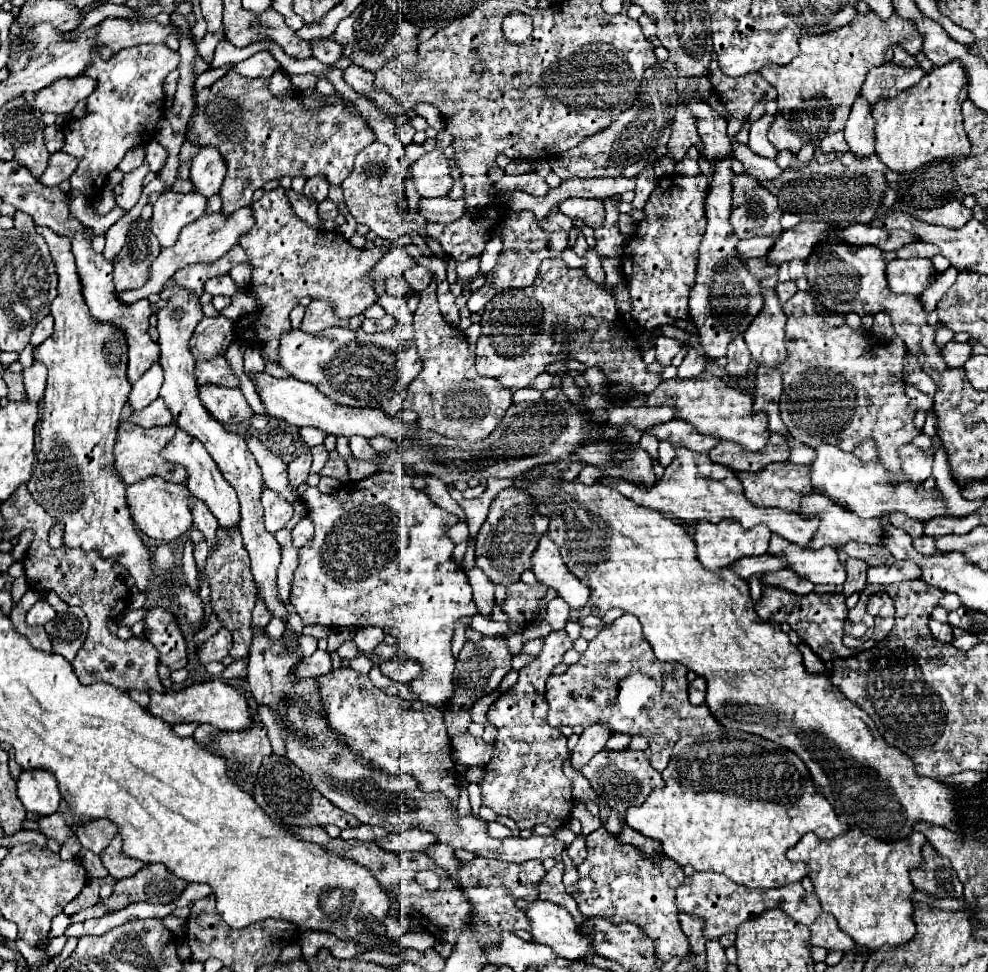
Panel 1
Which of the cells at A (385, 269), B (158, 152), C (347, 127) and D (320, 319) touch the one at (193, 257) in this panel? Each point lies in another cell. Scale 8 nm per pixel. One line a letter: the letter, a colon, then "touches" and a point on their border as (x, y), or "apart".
A: apart
B: apart
C: touches (234, 213)
D: apart

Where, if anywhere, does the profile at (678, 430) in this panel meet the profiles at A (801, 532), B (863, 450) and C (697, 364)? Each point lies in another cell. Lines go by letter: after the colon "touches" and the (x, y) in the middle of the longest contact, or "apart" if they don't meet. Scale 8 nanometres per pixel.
A: touches (688, 449)
B: apart
C: apart

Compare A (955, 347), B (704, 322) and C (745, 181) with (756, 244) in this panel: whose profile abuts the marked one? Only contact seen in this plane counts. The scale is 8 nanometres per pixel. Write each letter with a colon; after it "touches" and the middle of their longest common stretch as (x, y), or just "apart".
A: apart
B: touches (738, 253)
C: touches (760, 236)

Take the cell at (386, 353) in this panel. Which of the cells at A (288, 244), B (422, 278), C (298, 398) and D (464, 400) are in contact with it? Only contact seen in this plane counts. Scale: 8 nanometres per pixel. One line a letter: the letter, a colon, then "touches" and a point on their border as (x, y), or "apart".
A: touches (279, 343)
B: apart
C: touches (333, 398)
D: touches (419, 357)

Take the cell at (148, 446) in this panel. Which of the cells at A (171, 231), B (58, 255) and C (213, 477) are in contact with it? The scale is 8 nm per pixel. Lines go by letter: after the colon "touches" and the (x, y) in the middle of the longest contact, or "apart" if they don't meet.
A: apart
B: touches (114, 455)
C: touches (174, 462)

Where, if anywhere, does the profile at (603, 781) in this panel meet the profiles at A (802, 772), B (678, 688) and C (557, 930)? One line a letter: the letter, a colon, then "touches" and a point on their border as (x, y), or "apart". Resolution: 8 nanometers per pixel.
A: touches (647, 796)
B: touches (653, 767)
C: apart

